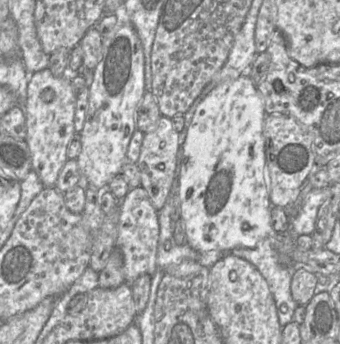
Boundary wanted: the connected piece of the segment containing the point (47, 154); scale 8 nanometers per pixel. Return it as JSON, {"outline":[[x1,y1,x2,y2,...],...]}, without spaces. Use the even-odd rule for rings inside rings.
{"outline":[[48,68,31,74,27,87,25,141,35,171,45,188,55,187,57,177,68,160,67,148,73,135,77,93,69,78,54,76]]}

